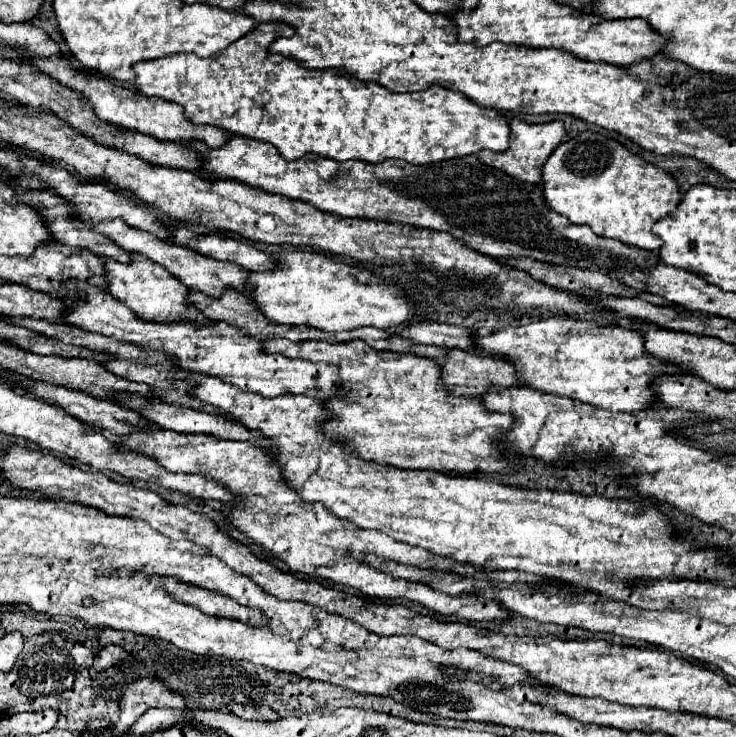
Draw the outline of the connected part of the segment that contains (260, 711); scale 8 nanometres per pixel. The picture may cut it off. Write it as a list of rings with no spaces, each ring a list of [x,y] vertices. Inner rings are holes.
[[[230,704],[230,710],[245,720],[268,721],[278,718],[278,714],[270,706],[264,704]]]

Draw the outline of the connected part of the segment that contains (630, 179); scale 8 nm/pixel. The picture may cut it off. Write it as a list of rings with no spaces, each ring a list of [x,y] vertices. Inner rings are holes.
[[[580,134],[568,142],[562,142],[544,164],[542,176],[544,196],[548,198],[552,210],[564,214],[570,222],[590,226],[598,236],[616,238],[628,246],[638,246],[648,252],[658,252],[662,246],[662,240],[658,236],[652,236],[652,226],[672,214],[682,200],[678,182],[668,172],[654,164],[648,164],[644,158],[632,154],[620,142],[602,134]]]

